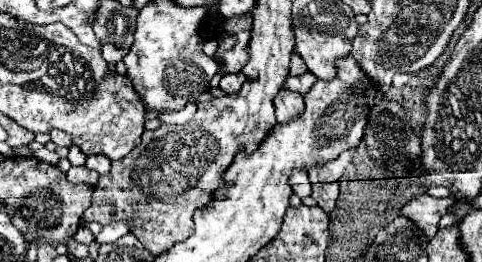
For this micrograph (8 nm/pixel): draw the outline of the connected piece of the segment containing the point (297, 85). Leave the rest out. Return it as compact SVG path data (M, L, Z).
M307 71L307 73L299 75L299 77L289 77L283 87L285 89L291 89L291 91L299 91L299 93L305 95L315 85L315 81L317 81L317 77L311 71Z

